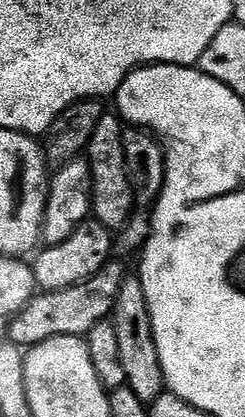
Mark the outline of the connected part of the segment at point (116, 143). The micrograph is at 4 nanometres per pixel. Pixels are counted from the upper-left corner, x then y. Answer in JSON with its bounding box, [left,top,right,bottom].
[84,113,135,233]

